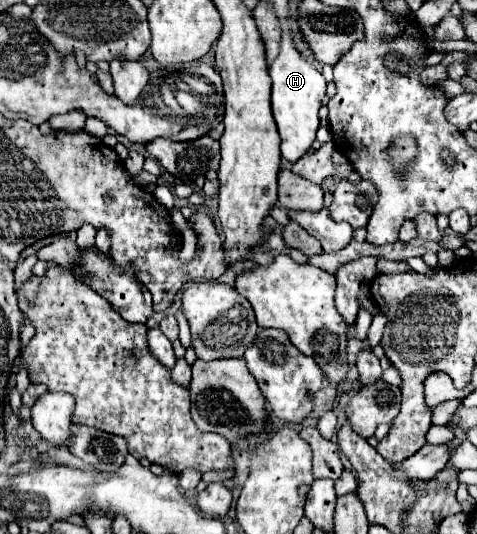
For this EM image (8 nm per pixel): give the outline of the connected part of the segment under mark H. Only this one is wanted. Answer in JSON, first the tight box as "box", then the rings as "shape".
{"box":[270,34,326,164],"shape":[[[282,34],[282,48],[278,58],[270,66],[270,76],[272,76],[272,114],[282,138],[280,146],[282,158],[294,164],[308,152],[308,148],[316,140],[316,130],[320,126],[318,110],[326,96],[326,80],[320,74],[320,70],[316,70],[300,56],[300,52],[294,48],[292,40],[286,34]]]}

